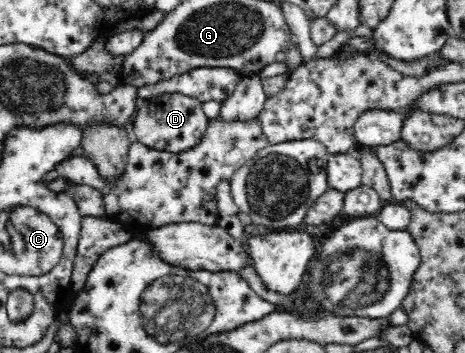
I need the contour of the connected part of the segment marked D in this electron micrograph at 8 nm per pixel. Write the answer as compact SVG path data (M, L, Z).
M161 93L140 101L132 120L134 135L139 143L151 149L180 153L196 149L204 141L208 117L199 99L181 93Z

